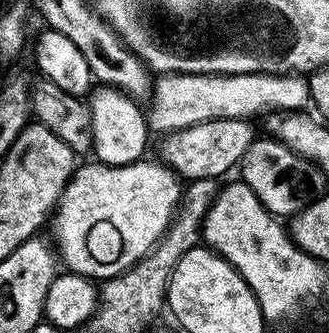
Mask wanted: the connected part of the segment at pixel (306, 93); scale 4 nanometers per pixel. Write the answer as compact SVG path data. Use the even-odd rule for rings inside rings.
M166 73L153 82L149 101L149 105L146 105L145 117L149 130L154 133L156 131L169 133L214 119L248 119L251 118L250 115L268 107L276 107L278 111L302 111L311 104L309 80L293 74L188 75Z

